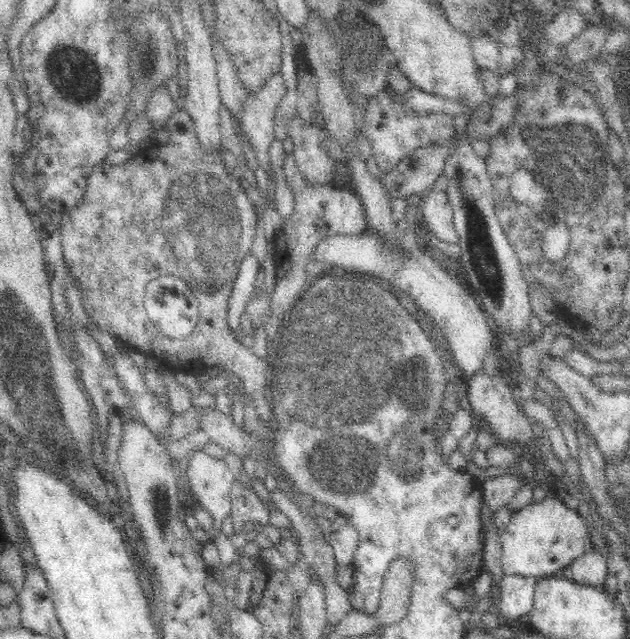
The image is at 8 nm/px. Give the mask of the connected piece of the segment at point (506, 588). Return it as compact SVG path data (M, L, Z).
M504 576L498 608L500 620L516 621L529 613L537 581L538 578L528 576Z

